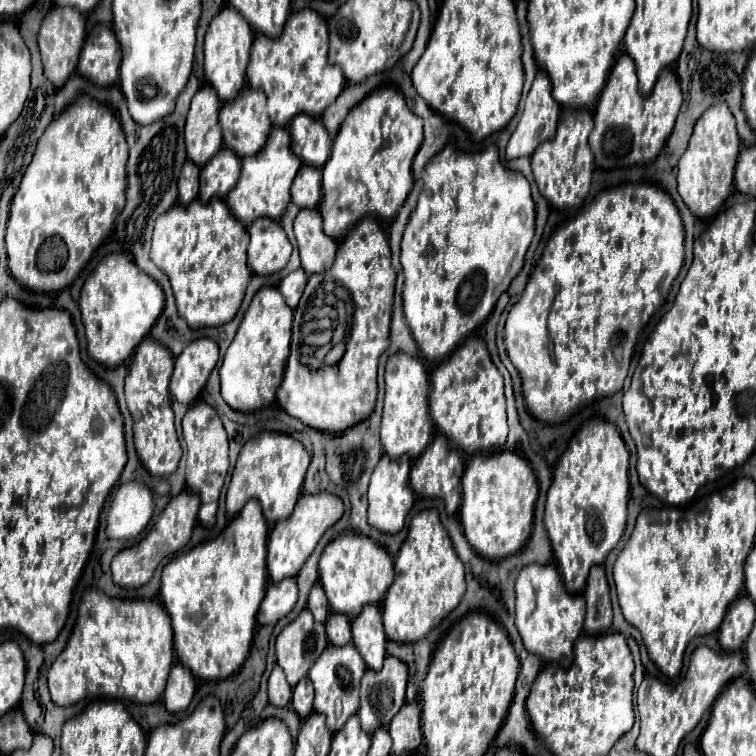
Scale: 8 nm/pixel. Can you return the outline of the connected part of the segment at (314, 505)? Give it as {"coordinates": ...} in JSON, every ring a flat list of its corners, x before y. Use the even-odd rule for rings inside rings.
{"coordinates":[[302,493,296,501,296,507,288,519,282,519,274,525,268,537,268,575,272,581,282,581,284,577,296,577,306,559,312,555,324,531,334,525,344,513,344,503,332,493]]}

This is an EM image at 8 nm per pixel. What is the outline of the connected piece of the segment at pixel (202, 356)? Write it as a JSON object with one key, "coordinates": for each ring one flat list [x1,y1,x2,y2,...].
{"coordinates":[[208,339,192,341,178,357,176,369,170,379,170,393,180,403,194,403,206,385,208,375,218,363,218,345]]}

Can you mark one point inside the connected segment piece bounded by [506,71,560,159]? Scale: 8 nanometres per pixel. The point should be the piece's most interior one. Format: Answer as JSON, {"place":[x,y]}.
{"place":[538,122]}

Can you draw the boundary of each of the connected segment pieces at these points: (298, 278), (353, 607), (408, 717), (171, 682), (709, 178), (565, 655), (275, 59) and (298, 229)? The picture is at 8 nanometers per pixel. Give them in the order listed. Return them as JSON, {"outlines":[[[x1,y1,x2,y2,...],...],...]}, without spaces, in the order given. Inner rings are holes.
{"outlines":[[[296,269,296,271,288,273,288,275,280,281,278,289,280,289,280,293,282,293,284,301,286,301,292,309,298,305,298,301,300,301,300,297,302,297,302,291,304,291,306,281,308,281,308,275,306,275,302,269]],[[342,533,330,541,320,557,320,583,332,611,344,613,350,619,368,603,380,603,388,585,394,581,394,561,386,549,360,533]],[[406,703,390,721,388,731,392,735,392,753,414,753,422,743,420,731,420,705]],[[174,663,170,677,168,677,168,685,164,691,164,705,170,713,178,713,184,711,190,701,192,695,196,691,196,679,194,675,180,663]],[[710,105,696,121,688,149,678,161,678,193,698,219,712,217,732,193,738,151,740,137,728,105]],[[526,565,518,579,516,579,516,627,522,635,524,645,540,655,546,661,556,661,556,663,572,663,572,649,574,649,574,641,578,639,580,631,582,631,582,623,584,623,584,597,582,595,570,595,564,589,562,577,556,569,556,565]],[[302,9,296,11,288,17,282,35,276,37,266,37,266,35,256,35,252,43,252,61,248,65,248,83,252,87,264,89,268,97,268,115,274,125,284,125,288,127,292,117,300,113,308,113,310,117,320,117,328,105,336,101,340,91,344,89,344,73,340,67,328,63,328,25,322,15,318,15,314,9]],[[300,209,294,219,294,233,300,247,302,269,312,275,328,269,336,255,336,241,322,229,318,209]]]}

